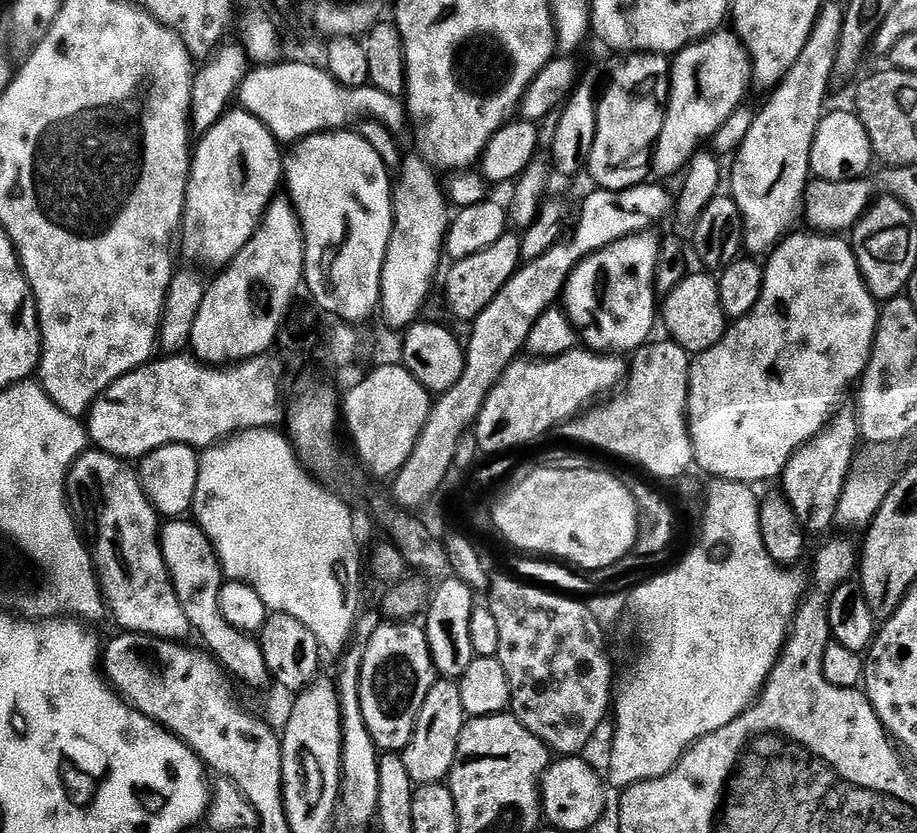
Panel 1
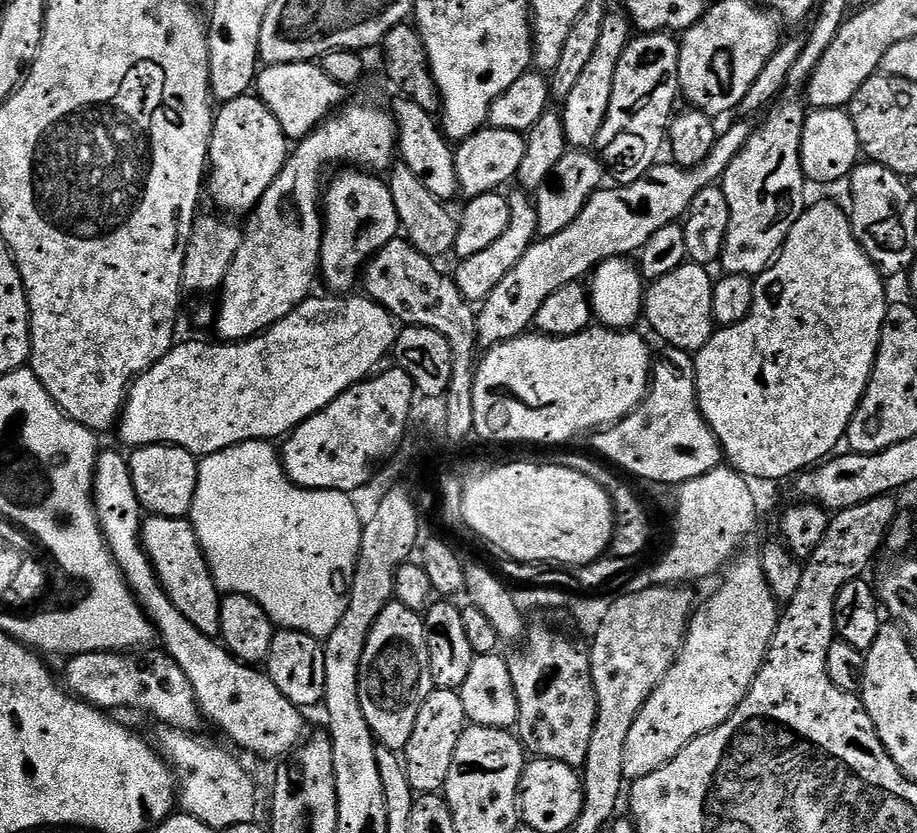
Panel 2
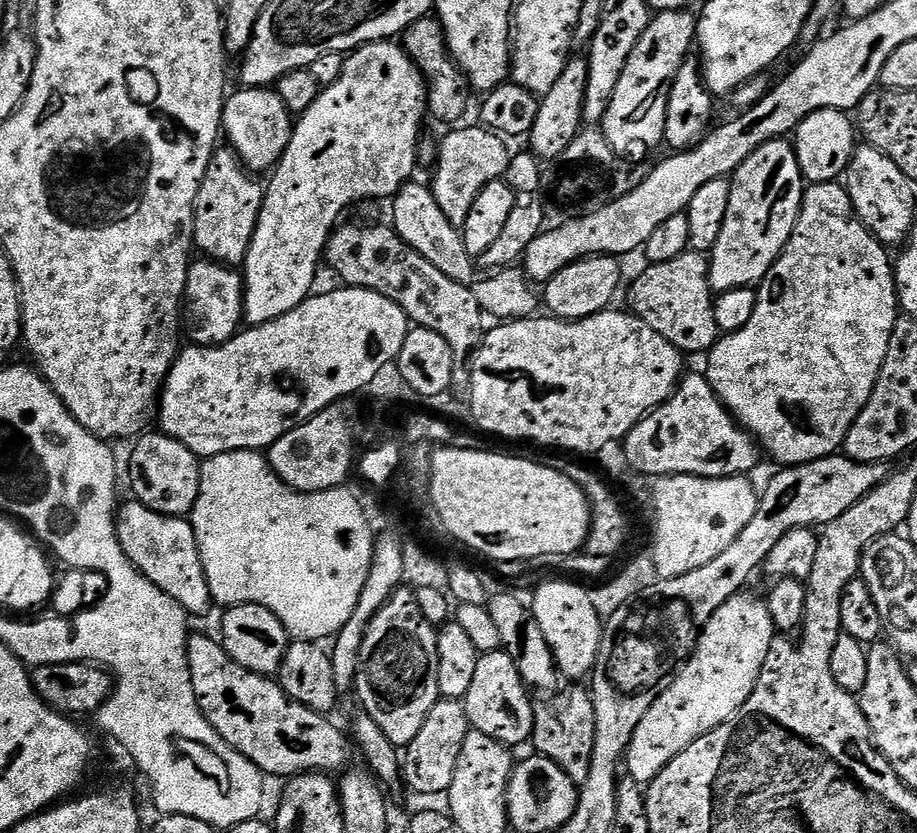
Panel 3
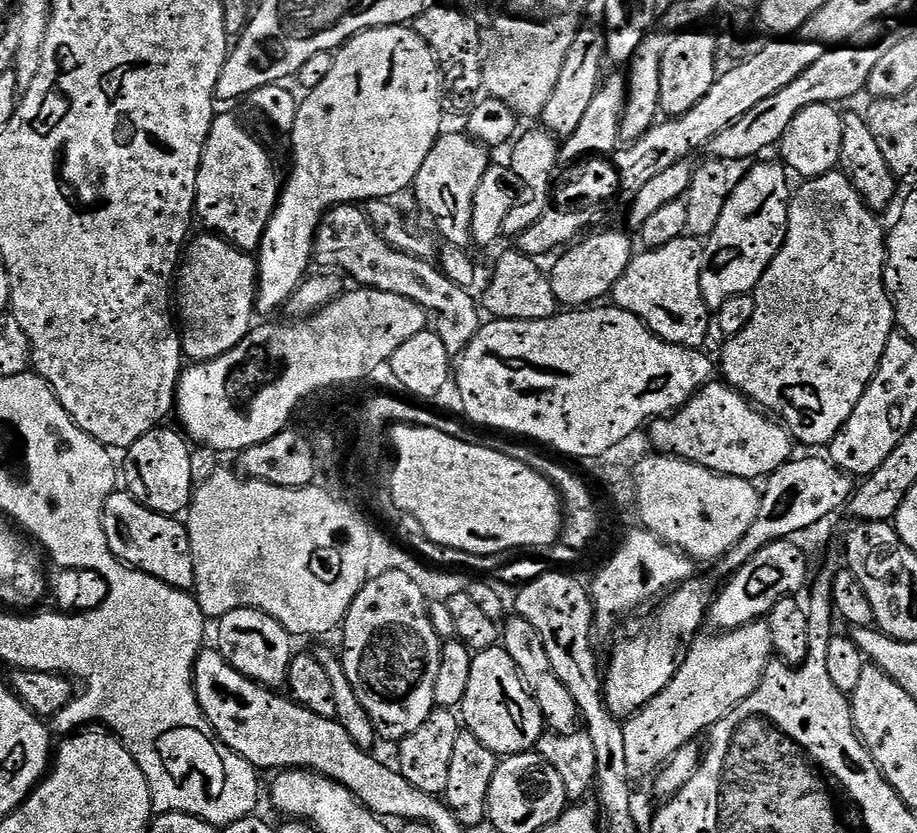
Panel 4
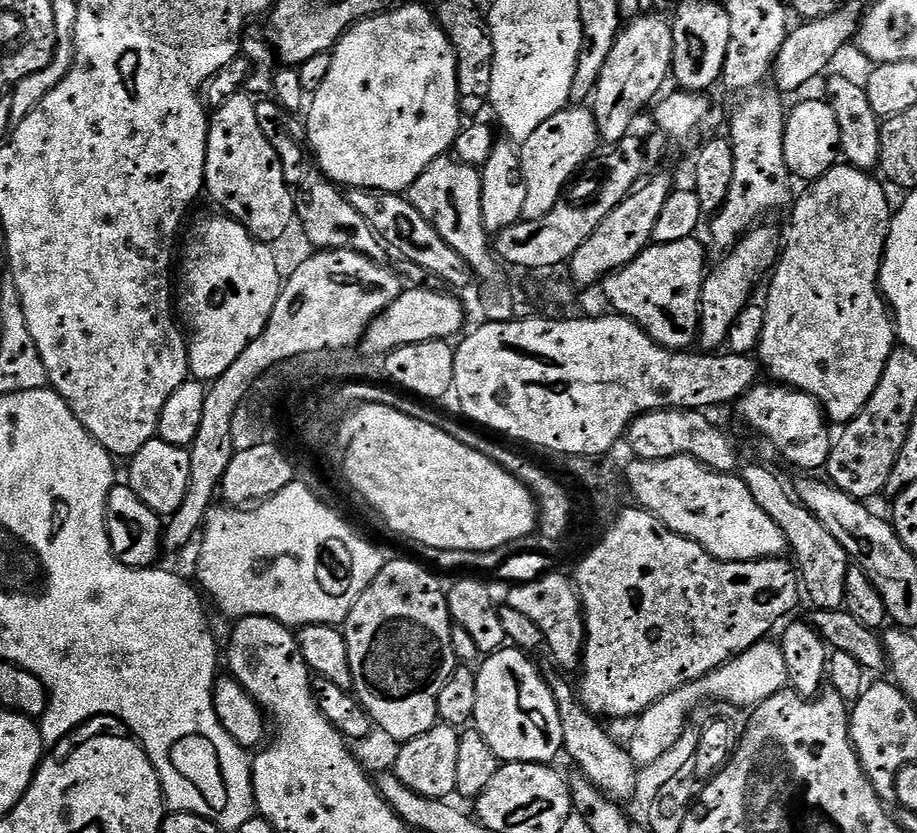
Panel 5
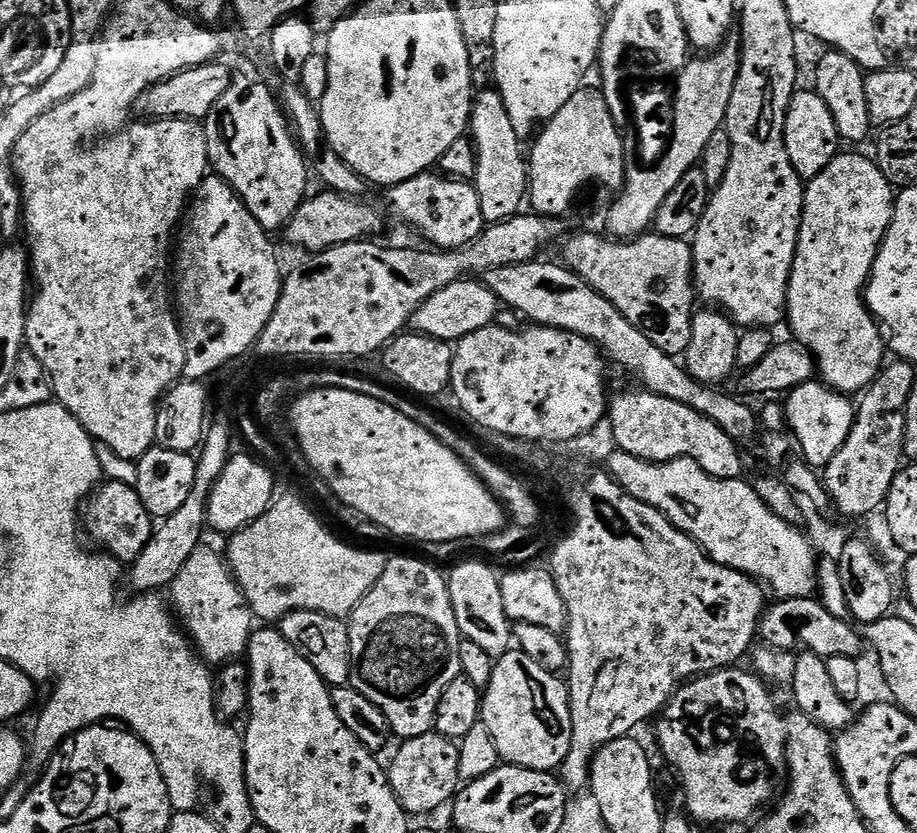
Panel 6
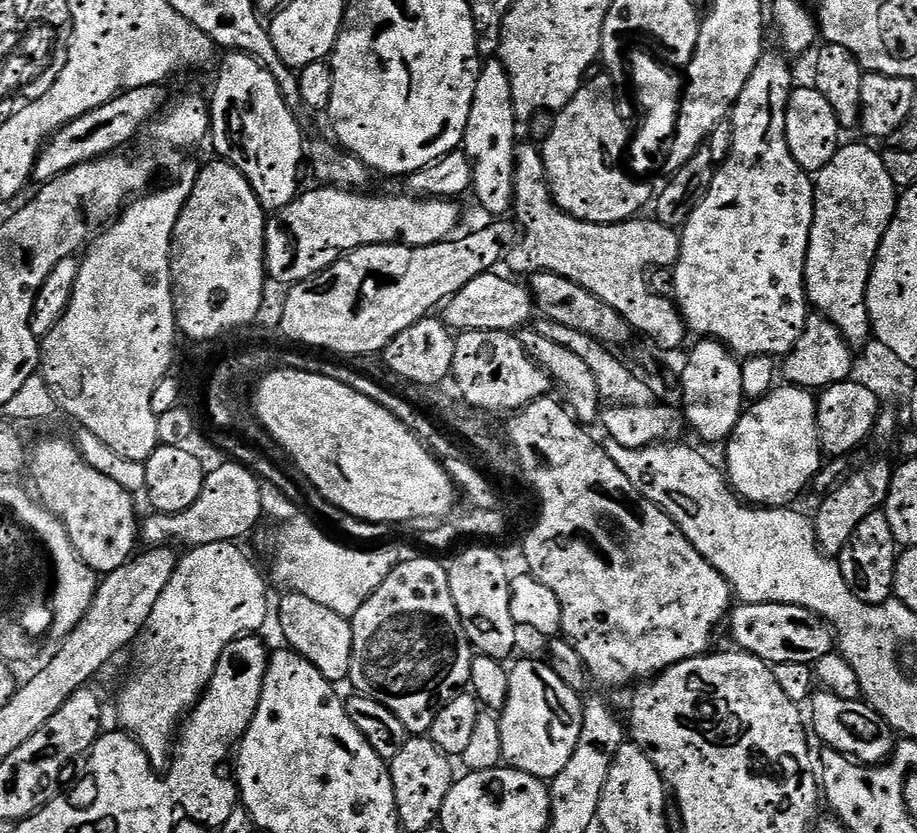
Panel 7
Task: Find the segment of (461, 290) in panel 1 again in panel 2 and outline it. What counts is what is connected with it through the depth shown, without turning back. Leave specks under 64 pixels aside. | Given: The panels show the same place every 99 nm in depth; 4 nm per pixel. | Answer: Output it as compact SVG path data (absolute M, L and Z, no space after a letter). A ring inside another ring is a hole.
M523 190L515 191L507 193L512 217L506 231L493 244L486 246L486 250L480 251L479 254L470 254L470 258L457 263L454 279L458 290L462 290L469 302L482 302L486 299L494 290L494 286L498 286L498 282L502 282L502 278L506 278L506 274L510 274L510 270L518 266L522 254L526 254L526 250L530 250L530 246L538 239L538 214L533 197Z

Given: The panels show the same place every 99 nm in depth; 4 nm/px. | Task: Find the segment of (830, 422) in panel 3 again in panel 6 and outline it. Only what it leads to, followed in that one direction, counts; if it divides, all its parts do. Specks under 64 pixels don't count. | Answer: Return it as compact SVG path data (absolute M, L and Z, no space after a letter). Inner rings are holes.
M841 151L804 190L804 209L794 254L794 266L788 283L786 325L793 332L795 343L807 348L819 379L835 392L863 393L876 380L886 363L886 336L868 308L866 289L880 244L892 221L894 188L882 174L875 159L859 156L859 151Z

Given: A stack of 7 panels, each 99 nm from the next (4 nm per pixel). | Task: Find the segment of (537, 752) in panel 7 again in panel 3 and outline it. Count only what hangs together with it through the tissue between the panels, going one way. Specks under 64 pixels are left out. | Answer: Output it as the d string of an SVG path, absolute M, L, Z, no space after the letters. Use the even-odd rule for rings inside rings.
M502 650L498 652L485 652L478 662L478 670L474 670L474 682L470 682L470 690L463 698L464 709L468 712L468 723L475 731L494 738L505 746L531 741L534 720L534 700L531 700L529 689L524 679L518 674L514 662Z

